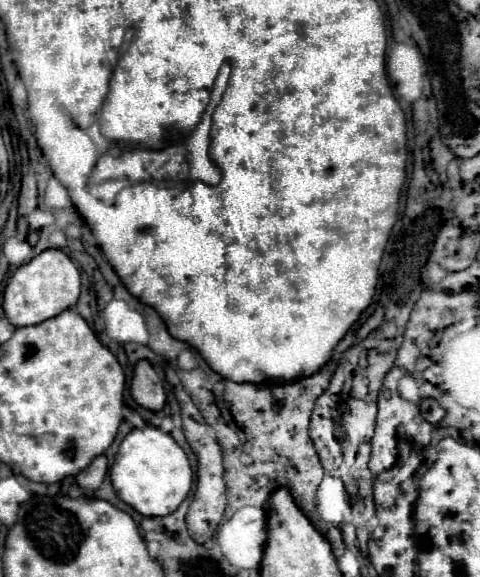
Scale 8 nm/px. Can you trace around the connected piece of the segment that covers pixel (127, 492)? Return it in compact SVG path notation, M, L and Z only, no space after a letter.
M155 426L133 428L119 446L115 462L109 469L117 496L143 516L167 516L179 508L193 484L193 470L183 448Z

